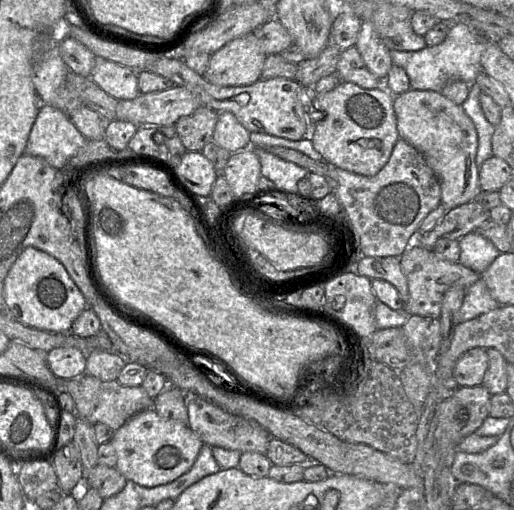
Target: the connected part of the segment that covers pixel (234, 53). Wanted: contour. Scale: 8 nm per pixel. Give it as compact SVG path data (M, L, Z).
M248 33L238 37L221 49L211 54L208 68L204 78L219 86L247 86L261 79L262 69L267 55L261 50L260 43L255 34Z

